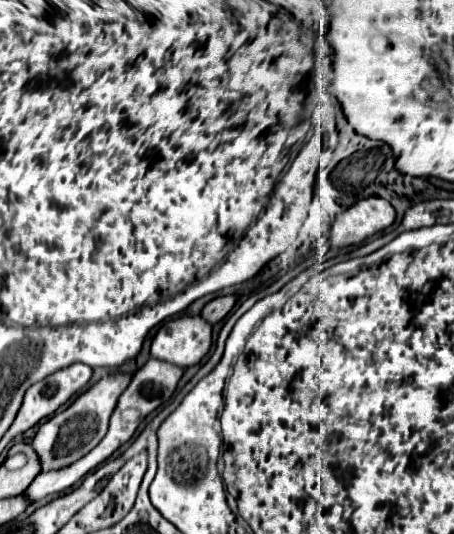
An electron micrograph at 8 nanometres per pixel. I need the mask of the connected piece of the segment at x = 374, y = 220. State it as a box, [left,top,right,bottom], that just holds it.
[330,197,396,247]

